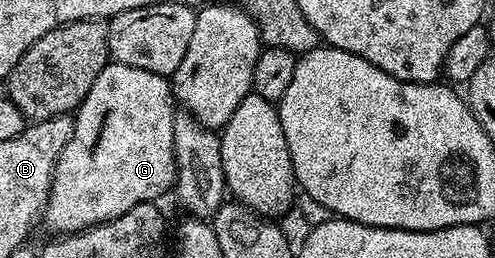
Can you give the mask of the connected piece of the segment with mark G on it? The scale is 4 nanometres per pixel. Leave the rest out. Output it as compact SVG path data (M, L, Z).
M109 63L103 71L94 79L94 87L86 95L86 99L80 104L74 114L72 122L72 138L66 147L62 147L62 155L54 167L52 176L52 189L48 193L48 202L44 205L42 225L49 229L49 234L63 235L65 233L81 233L83 229L89 229L91 225L101 225L107 221L118 219L118 215L126 215L130 207L138 207L147 201L155 202L164 192L171 190L176 183L176 160L174 159L174 94L168 77L163 77L150 71L142 71L138 67L129 65L117 65Z

